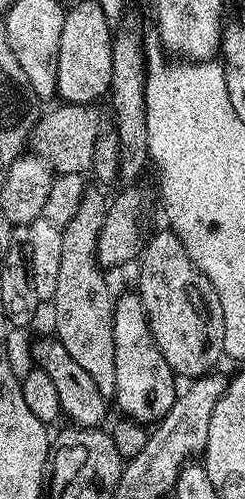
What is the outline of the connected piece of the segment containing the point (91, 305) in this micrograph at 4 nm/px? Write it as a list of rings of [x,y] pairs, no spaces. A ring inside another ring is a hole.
[[[101,187],[86,188],[83,199],[79,203],[79,211],[75,211],[75,219],[67,223],[62,229],[63,256],[59,263],[59,280],[55,283],[55,295],[51,302],[53,308],[53,329],[56,340],[67,347],[67,355],[95,379],[95,387],[99,389],[106,399],[113,397],[115,391],[115,331],[113,330],[113,302],[114,294],[109,294],[109,285],[105,282],[103,267],[97,261],[97,240],[99,231],[103,227],[105,210],[107,208],[106,190]]]

